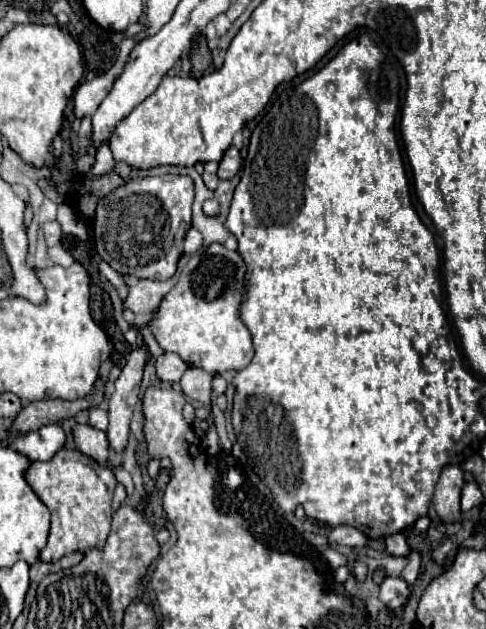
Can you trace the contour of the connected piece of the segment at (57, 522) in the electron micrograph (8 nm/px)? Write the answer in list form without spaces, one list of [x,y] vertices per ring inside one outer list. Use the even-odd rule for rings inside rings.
[[[63,447],[49,461],[33,461],[25,471],[25,479],[51,511],[51,531],[47,545],[39,553],[41,561],[55,563],[73,551],[105,545],[113,517],[111,497],[117,485],[117,479],[109,469],[97,465],[77,449]]]

